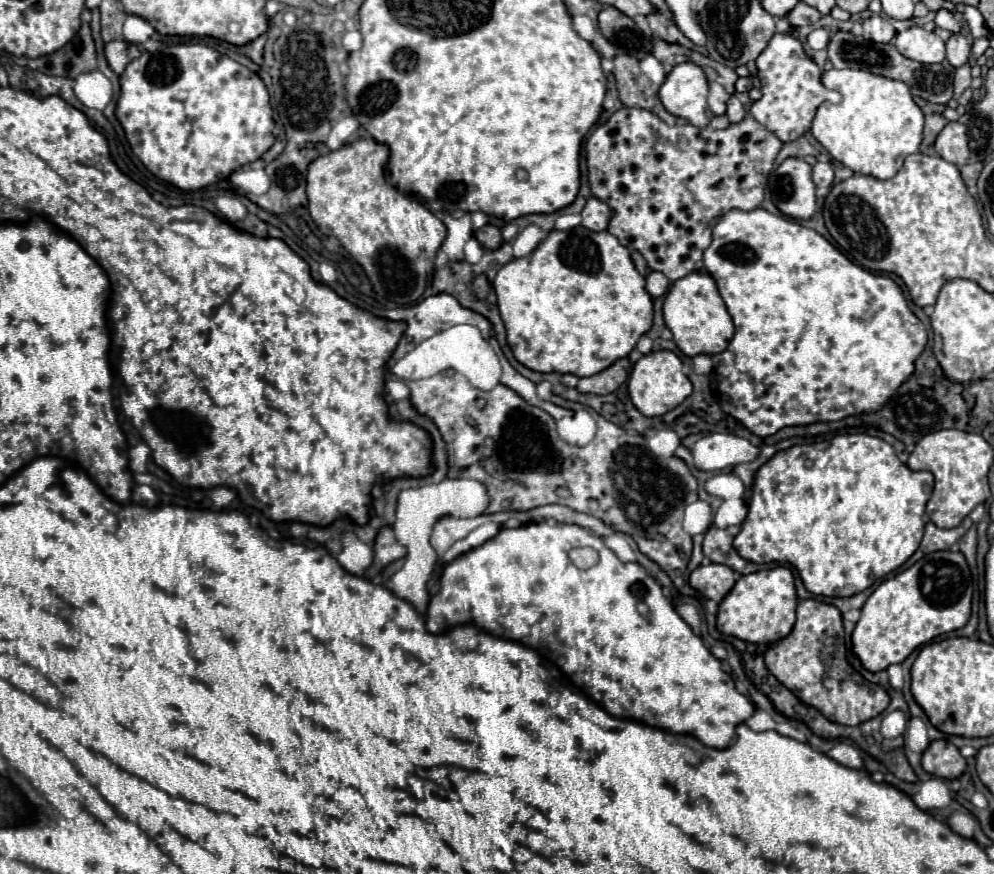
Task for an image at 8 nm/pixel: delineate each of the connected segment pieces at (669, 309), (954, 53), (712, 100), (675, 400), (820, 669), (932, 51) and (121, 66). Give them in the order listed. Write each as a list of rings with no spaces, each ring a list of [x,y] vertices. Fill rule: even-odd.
[[[693,271],[683,279],[677,279],[667,291],[663,303],[663,315],[665,315],[665,325],[673,333],[675,345],[687,357],[695,357],[699,353],[705,355],[721,353],[727,349],[735,333],[733,319],[717,291],[717,283],[707,271]]]
[[[953,33],[953,35],[947,39],[947,61],[949,61],[953,67],[961,67],[963,63],[967,63],[969,53],[971,53],[969,37],[965,37],[963,33]]]
[[[709,83],[709,97],[707,97],[707,103],[709,103],[709,109],[713,111],[713,115],[723,115],[725,109],[727,109],[727,99],[731,95],[719,85],[719,83]]]
[[[653,351],[643,355],[631,371],[629,377],[629,397],[633,405],[647,417],[663,415],[683,403],[685,397],[691,395],[691,381],[683,373],[683,363],[673,351]]]
[[[817,599],[799,601],[793,631],[767,645],[765,665],[803,703],[817,707],[829,721],[841,725],[859,725],[869,721],[889,705],[889,693],[881,685],[869,683],[849,665],[841,611],[835,605]]]
[[[909,27],[901,31],[895,39],[895,47],[907,59],[913,59],[919,63],[931,65],[931,63],[941,63],[945,59],[943,39],[937,33],[925,31],[921,27]]]
[[[111,41],[105,45],[105,57],[109,61],[109,67],[121,75],[125,71],[125,67],[137,59],[141,55],[141,47],[127,43],[127,41]]]

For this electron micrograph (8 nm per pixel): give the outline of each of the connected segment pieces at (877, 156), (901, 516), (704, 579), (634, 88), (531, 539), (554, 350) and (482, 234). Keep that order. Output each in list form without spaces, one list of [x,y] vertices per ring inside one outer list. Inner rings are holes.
[[[831,69],[823,73],[827,89],[841,93],[837,105],[823,103],[813,119],[813,137],[855,173],[871,175],[877,179],[891,179],[907,155],[917,153],[923,141],[923,111],[911,97],[903,81],[873,75],[863,69]]]
[[[851,433],[829,441],[797,445],[775,453],[757,471],[749,513],[733,545],[747,561],[777,561],[795,567],[807,591],[815,595],[851,597],[899,569],[917,551],[925,527],[923,513],[933,485],[931,473],[911,471],[899,461],[895,449],[879,437]]]
[[[717,563],[699,565],[689,577],[689,583],[697,593],[717,603],[733,589],[735,581],[737,581],[735,571],[731,567],[717,565]]]
[[[615,57],[615,69],[613,75],[617,79],[619,99],[625,107],[639,107],[655,113],[661,117],[667,125],[675,125],[677,117],[667,113],[657,97],[657,89],[653,89],[653,83],[641,73],[637,59],[633,57]]]
[[[543,521],[527,523],[519,529],[501,529],[481,547],[449,563],[441,575],[441,591],[431,597],[427,629],[433,635],[441,635],[459,623],[473,625],[499,639],[533,647],[551,659],[577,689],[589,693],[589,699],[611,715],[653,727],[661,725],[661,729],[671,733],[693,735],[705,747],[727,749],[733,745],[735,727],[755,713],[751,699],[735,689],[733,677],[723,671],[721,661],[711,655],[703,639],[679,617],[671,601],[663,595],[661,585],[649,577],[639,563],[621,561],[605,547],[601,537],[589,535],[577,525],[549,525]],[[579,545],[589,545],[599,551],[601,559],[593,569],[581,571],[571,563],[567,551]],[[637,583],[643,585],[643,596],[633,593]],[[591,671],[603,675],[575,675]]]
[[[581,225],[571,231],[549,231],[547,237],[539,243],[539,247],[531,255],[521,257],[521,259],[513,259],[507,265],[503,265],[493,281],[493,287],[497,293],[497,305],[501,311],[501,319],[507,329],[507,343],[513,349],[515,359],[533,371],[543,371],[543,373],[559,371],[559,373],[573,373],[577,377],[595,375],[595,373],[607,369],[617,359],[627,357],[631,353],[631,349],[637,345],[639,337],[645,335],[653,325],[653,299],[645,289],[645,277],[635,269],[631,255],[629,255],[629,249],[623,247],[609,231],[589,231]]]
[[[485,225],[481,229],[475,231],[475,239],[481,243],[483,249],[487,251],[493,251],[497,249],[501,243],[503,243],[503,237],[501,237],[501,229],[497,229],[495,225]]]

